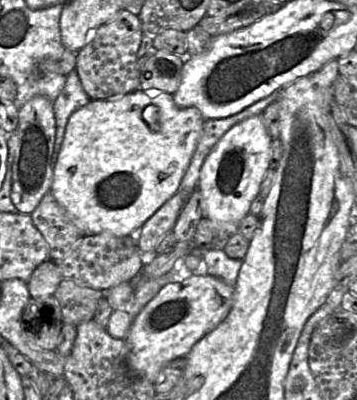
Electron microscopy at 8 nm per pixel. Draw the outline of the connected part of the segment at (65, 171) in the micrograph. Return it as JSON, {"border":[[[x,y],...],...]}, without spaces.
{"border":[[[138,89],[117,98],[91,99],[89,103],[74,111],[68,120],[59,155],[53,164],[53,182],[50,192],[84,235],[110,233],[116,237],[130,237],[137,228],[142,227],[166,201],[179,191],[182,178],[197,148],[204,122],[205,119],[198,108],[179,107],[174,101],[174,96],[165,91]]]}

